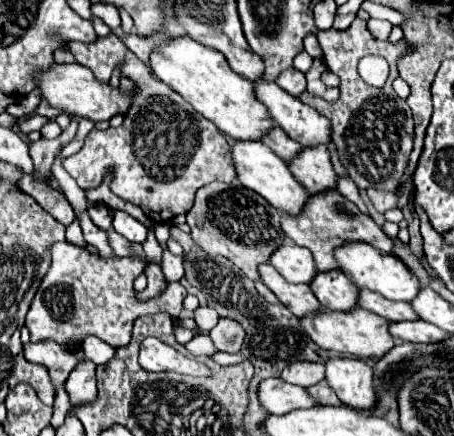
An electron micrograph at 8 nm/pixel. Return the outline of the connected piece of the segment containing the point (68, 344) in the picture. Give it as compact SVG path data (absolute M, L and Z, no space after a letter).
M55 242L51 246L51 256L51 268L33 298L25 320L31 342L53 340L65 346L67 352L73 352L87 336L97 336L113 348L121 348L129 344L133 322L139 316L155 312L167 312L173 318L181 316L187 290L179 282L169 282L167 292L153 300L139 302L135 298L133 280L145 269L141 258L101 258L87 248L69 242Z

